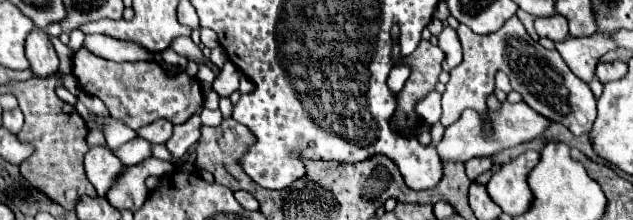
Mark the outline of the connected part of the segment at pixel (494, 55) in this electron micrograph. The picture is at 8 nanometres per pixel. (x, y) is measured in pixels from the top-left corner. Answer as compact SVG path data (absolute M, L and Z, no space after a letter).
M518 16L506 20L506 24L492 34L476 34L468 26L458 26L458 38L462 42L464 60L450 70L450 82L442 94L442 124L450 126L456 122L464 110L472 108L482 116L482 100L492 94L494 74L502 70L508 74L510 84L516 92L522 94L524 102L544 114L552 122L562 122L576 136L590 132L596 118L596 98L586 82L576 78L572 70L562 62L562 56L556 50L542 48L536 40L528 36Z

